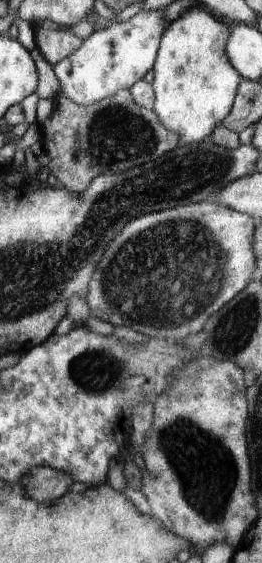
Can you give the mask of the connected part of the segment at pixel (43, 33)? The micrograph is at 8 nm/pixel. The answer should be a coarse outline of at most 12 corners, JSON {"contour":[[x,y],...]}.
{"contour":[[52,22],[35,25],[36,49],[53,67],[84,41]]}

